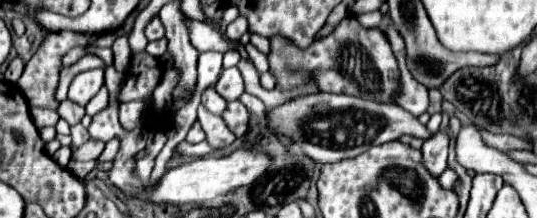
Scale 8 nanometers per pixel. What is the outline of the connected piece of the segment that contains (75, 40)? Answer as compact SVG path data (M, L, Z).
M61 31L61 33L51 33L47 37L47 41L37 49L37 53L31 57L31 61L25 65L25 71L21 75L21 79L17 81L17 87L21 89L21 93L25 95L25 99L29 101L31 107L43 107L43 109L57 109L59 101L55 99L55 91L57 91L57 83L59 83L59 73L61 73L61 57L77 47L77 45L89 45L99 35L69 33L69 31Z

